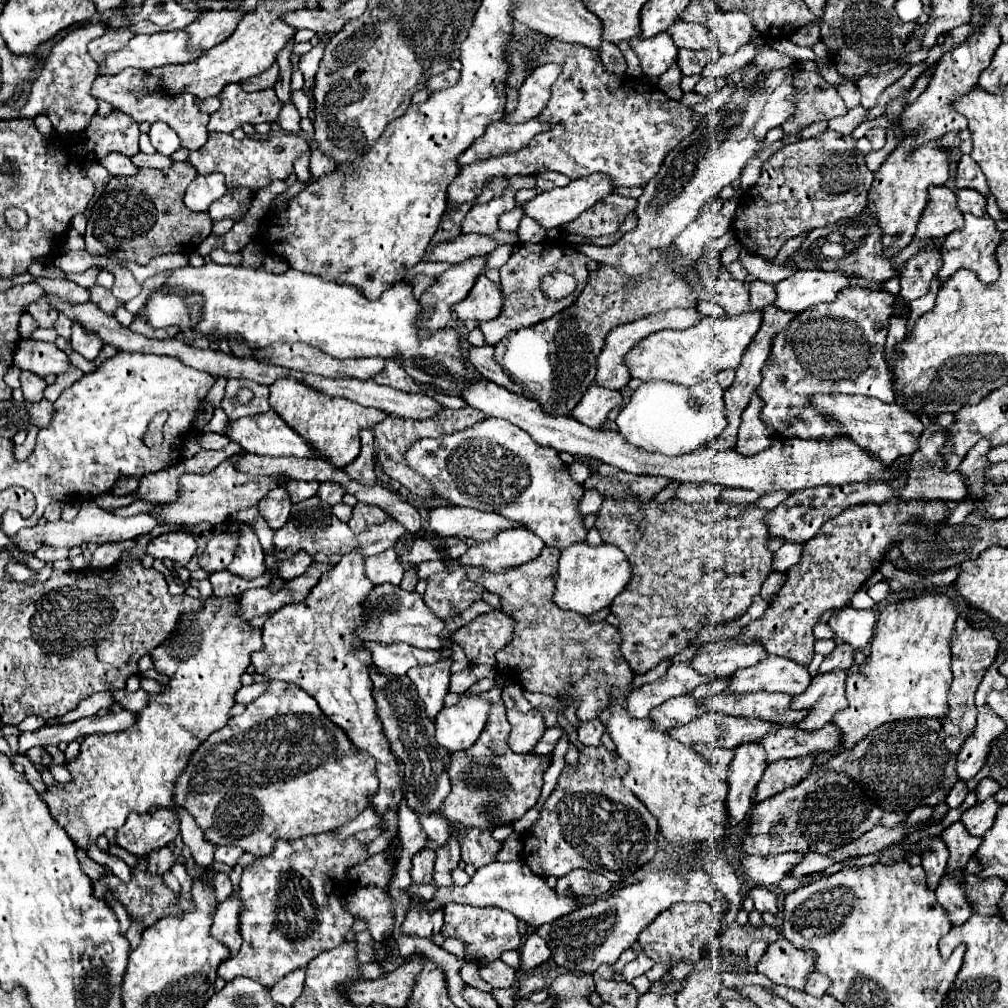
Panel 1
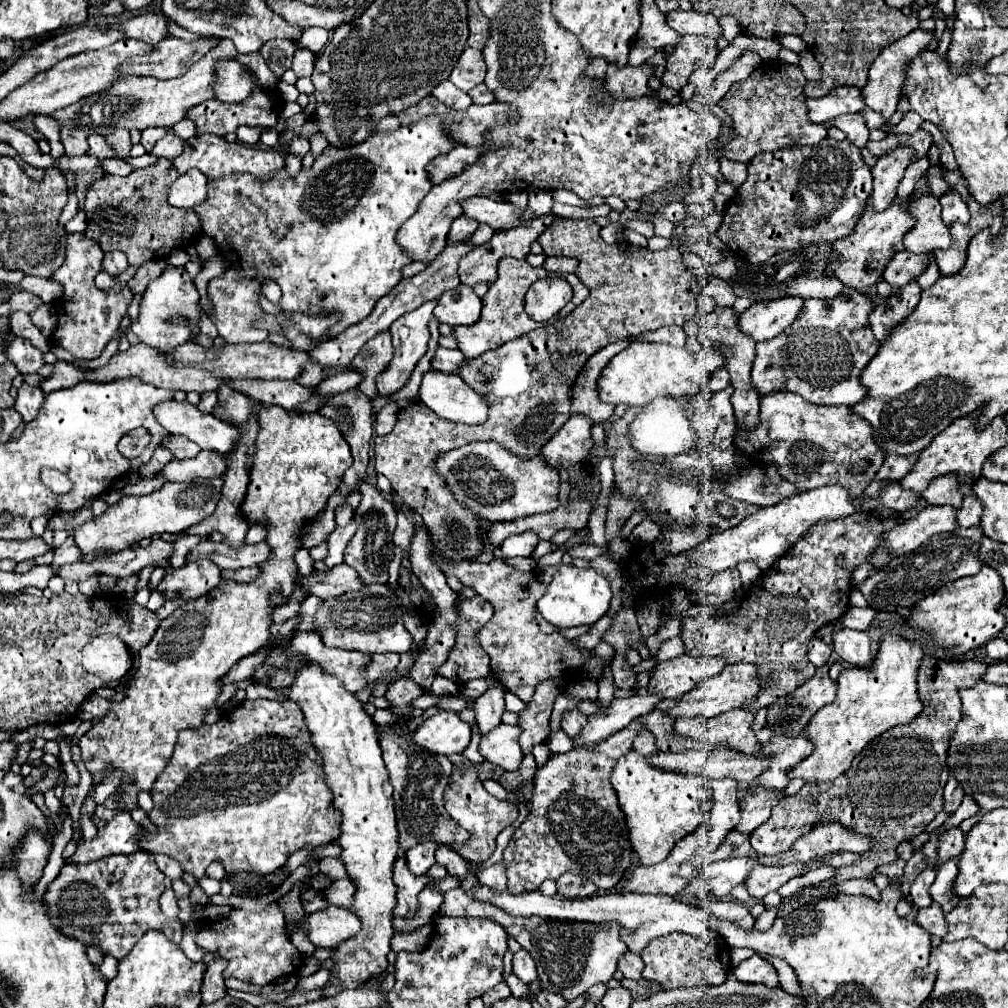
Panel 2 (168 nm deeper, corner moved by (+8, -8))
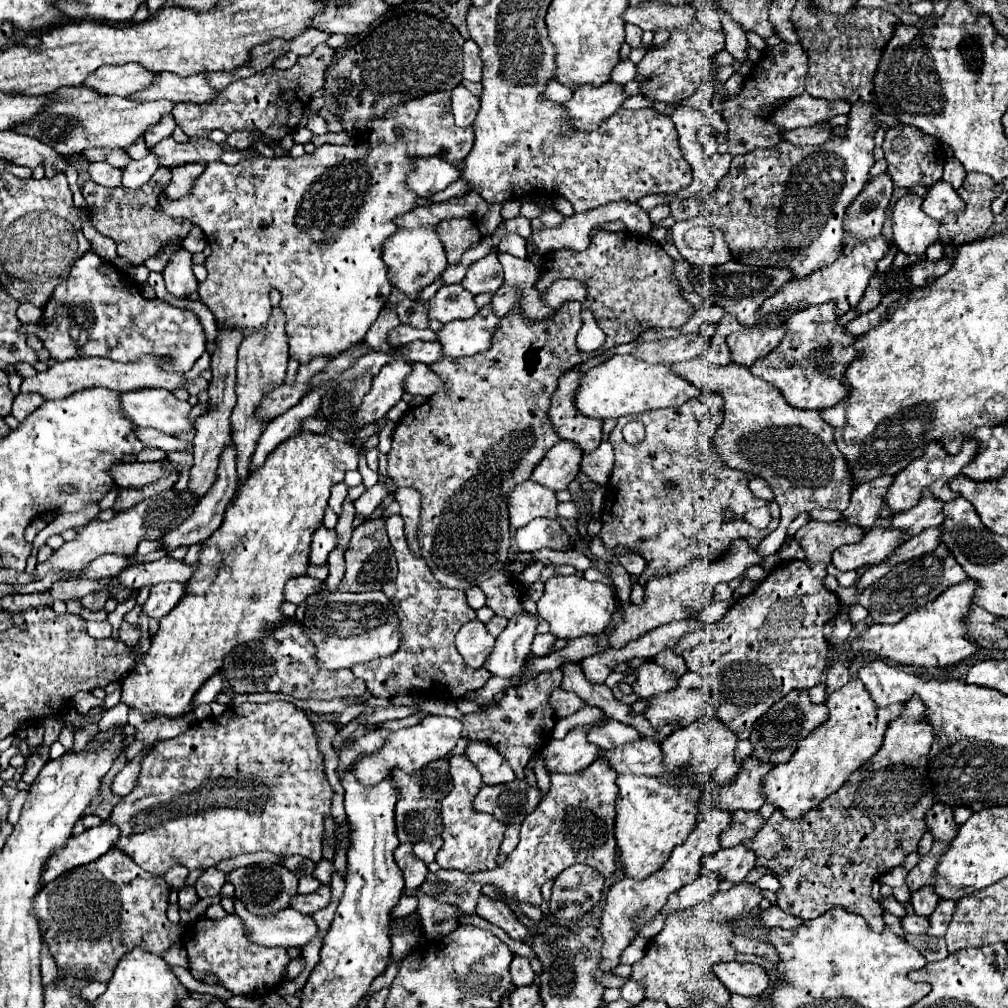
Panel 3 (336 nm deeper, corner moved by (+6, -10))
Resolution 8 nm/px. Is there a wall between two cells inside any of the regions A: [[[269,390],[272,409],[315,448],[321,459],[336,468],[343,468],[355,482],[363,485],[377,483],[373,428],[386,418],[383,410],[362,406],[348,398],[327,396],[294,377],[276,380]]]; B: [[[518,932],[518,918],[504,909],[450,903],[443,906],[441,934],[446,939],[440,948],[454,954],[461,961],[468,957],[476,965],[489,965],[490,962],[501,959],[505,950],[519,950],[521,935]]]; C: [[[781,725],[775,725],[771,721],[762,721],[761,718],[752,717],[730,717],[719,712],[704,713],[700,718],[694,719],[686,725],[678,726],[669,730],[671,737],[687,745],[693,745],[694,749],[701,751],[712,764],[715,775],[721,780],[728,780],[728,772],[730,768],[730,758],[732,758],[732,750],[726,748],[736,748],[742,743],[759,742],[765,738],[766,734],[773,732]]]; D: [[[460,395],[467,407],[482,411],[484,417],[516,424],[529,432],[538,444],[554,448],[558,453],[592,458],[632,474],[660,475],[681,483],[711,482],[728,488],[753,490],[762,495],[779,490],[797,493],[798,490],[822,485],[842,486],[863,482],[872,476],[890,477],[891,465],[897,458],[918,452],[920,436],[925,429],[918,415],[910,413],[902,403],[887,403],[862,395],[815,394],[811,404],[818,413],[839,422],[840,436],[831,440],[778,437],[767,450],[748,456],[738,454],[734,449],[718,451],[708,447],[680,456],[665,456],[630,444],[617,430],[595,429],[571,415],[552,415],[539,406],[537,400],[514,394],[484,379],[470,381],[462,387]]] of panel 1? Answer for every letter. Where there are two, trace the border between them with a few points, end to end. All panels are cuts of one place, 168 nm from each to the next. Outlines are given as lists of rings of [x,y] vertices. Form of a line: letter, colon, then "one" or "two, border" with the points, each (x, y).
A: two, border (372, 429), (365, 428), (359, 432), (360, 451), (343, 468)
B: two, border (446, 937), (449, 935), (457, 937), (464, 944), (467, 956)
C: two, border (693, 745), (702, 743), (725, 748)
D: two, border (840, 436), (848, 436), (871, 455), (876, 456), (890, 466)

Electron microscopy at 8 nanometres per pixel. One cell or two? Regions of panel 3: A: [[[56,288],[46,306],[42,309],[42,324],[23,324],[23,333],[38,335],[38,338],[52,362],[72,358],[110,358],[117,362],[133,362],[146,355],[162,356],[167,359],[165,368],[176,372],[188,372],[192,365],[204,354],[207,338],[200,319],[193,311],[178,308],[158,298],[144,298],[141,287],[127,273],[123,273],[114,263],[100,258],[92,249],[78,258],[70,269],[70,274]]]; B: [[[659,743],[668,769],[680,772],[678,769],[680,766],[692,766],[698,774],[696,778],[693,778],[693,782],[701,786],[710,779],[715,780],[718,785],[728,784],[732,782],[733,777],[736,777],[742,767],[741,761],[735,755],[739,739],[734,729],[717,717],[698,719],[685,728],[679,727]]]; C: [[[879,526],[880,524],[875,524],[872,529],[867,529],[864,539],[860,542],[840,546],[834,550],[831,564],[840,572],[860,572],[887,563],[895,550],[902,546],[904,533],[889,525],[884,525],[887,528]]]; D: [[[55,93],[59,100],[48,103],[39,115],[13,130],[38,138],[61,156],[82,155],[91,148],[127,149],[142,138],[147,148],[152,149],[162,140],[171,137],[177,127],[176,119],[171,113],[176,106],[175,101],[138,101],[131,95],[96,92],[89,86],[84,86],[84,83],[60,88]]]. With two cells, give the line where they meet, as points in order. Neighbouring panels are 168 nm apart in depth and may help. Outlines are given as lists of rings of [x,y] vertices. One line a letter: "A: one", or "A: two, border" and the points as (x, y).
A: one
B: one
C: one
D: two, border (170, 113), (166, 114), (154, 126), (151, 126), (143, 134), (143, 138)

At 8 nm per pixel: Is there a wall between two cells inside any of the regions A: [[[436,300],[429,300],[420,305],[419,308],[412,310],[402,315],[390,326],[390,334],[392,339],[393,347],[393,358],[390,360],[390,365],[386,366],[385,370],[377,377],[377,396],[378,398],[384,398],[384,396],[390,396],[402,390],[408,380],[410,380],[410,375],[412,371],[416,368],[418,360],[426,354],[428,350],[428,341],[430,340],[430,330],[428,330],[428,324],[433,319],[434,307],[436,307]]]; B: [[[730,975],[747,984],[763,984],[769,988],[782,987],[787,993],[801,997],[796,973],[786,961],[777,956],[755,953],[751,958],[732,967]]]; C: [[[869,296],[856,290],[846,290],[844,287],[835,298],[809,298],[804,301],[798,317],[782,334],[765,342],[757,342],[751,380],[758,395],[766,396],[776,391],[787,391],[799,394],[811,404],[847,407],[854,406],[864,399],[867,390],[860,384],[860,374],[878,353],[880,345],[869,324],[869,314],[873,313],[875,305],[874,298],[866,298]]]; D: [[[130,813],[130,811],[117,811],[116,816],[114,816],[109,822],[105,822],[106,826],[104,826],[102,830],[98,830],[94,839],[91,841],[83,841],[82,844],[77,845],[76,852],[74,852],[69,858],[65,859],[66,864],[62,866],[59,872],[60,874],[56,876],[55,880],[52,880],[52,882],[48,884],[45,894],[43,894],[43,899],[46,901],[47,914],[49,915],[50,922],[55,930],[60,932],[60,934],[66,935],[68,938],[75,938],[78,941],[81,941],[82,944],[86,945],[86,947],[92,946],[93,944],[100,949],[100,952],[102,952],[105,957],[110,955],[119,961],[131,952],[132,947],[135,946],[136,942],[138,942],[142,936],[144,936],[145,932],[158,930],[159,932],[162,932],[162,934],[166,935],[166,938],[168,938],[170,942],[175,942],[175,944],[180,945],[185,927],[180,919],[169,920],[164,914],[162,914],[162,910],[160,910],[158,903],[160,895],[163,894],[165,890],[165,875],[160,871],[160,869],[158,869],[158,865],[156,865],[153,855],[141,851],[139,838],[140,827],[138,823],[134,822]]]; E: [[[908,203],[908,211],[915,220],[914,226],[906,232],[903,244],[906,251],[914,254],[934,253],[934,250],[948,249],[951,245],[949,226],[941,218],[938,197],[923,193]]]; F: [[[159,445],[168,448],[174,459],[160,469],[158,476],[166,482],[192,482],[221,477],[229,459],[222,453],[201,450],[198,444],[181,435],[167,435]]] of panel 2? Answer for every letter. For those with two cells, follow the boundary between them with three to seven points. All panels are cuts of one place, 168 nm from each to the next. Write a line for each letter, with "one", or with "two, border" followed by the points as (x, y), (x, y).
A: one
B: two, border (761, 953), (774, 967), (779, 986)
C: one
D: two, border (139, 849), (131, 853), (105, 855), (100, 859), (85, 863), (66, 863)
E: one
F: two, border (201, 450), (193, 457), (186, 459), (174, 458)

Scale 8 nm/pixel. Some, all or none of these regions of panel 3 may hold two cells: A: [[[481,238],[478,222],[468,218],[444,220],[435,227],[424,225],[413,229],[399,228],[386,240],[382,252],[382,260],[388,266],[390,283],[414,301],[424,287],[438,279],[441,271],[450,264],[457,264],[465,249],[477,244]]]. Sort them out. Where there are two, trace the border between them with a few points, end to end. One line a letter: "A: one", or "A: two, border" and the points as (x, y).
A: two, border (435, 227), (434, 229), (439, 236), (449, 264)

